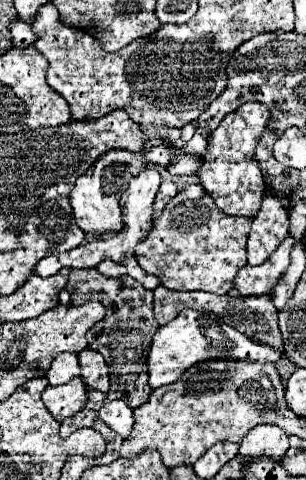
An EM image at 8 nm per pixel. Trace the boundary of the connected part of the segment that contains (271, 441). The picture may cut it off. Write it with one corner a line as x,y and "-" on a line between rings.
261,424
253,426
249,434
241,440
239,454
283,458
287,448
289,448
289,438
283,428
277,428
273,424

